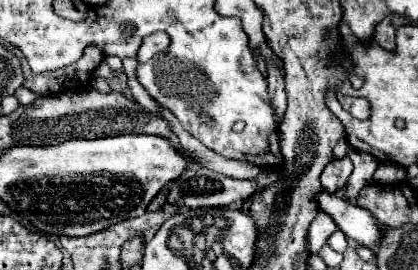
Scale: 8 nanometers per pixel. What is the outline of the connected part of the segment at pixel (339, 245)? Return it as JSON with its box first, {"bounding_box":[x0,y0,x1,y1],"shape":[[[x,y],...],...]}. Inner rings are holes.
{"bounding_box":[326,230,348,254],"shape":[[[336,230],[336,232],[326,240],[326,244],[328,244],[332,250],[336,250],[336,252],[344,254],[344,252],[346,252],[346,248],[348,248],[348,238],[346,238],[340,230]]]}

